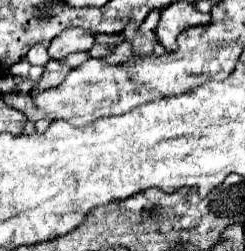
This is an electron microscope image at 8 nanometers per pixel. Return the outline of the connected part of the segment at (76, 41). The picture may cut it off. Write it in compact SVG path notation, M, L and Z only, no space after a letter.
M68 28L64 30L60 36L56 36L56 40L50 42L48 52L50 58L64 58L72 52L80 52L80 50L90 50L96 44L96 36L90 30L84 28Z

